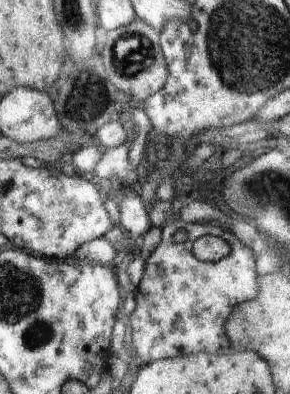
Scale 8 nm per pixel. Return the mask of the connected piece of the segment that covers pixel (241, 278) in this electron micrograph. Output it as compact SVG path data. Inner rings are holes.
M177 215L169 220L162 229L162 242L156 246L154 252L145 261L144 275L135 294L135 308L126 319L132 329L132 344L136 352L135 361L139 364L148 364L154 360L175 358L194 354L194 352L220 352L228 348L228 338L225 332L226 320L232 314L234 306L257 299L260 288L258 287L258 274L256 260L248 246L244 246L236 236L221 224L212 223L182 223ZM176 230L184 230L187 238L183 242L174 242L172 237ZM205 235L220 237L231 247L231 252L219 262L200 261L192 254L192 244L196 238Z

